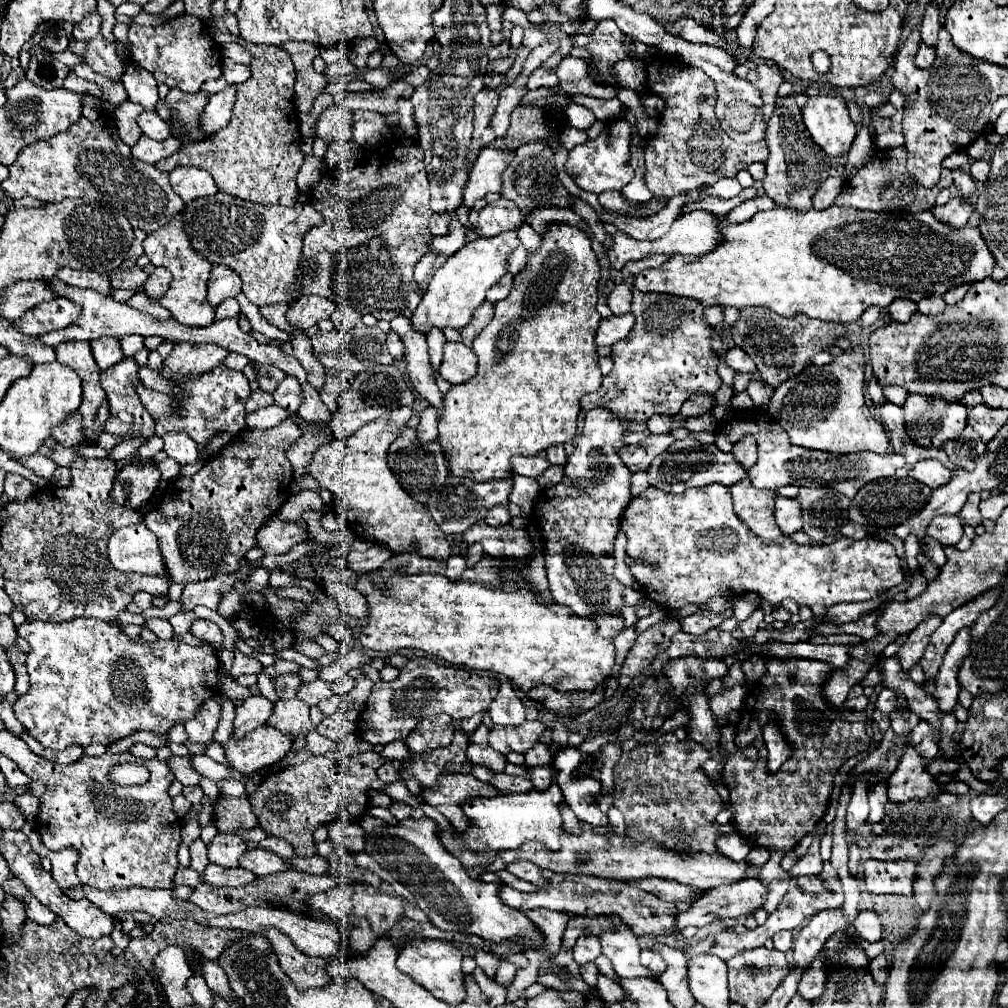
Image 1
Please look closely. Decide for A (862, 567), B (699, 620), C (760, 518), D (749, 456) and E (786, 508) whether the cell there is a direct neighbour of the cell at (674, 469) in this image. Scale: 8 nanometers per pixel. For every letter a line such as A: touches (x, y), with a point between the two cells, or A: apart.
A: touches (689, 490)
B: apart
C: touches (738, 481)
D: touches (738, 462)
E: apart

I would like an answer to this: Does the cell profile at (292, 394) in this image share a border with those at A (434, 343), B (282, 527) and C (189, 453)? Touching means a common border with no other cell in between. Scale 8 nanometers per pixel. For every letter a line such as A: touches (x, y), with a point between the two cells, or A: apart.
A: apart
B: apart
C: apart

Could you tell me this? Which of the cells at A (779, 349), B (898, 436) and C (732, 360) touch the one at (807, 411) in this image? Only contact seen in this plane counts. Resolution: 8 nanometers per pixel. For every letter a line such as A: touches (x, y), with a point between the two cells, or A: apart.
A: touches (793, 374)
B: touches (881, 425)
C: apart

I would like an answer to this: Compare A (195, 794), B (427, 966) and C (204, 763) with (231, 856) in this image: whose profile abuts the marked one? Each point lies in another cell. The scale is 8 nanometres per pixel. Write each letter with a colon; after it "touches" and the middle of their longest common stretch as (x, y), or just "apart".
A: apart
B: apart
C: apart

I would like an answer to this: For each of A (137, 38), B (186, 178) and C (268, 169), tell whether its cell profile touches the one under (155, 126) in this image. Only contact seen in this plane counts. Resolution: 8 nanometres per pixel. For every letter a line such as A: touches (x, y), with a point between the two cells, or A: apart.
A: apart
B: apart
C: apart

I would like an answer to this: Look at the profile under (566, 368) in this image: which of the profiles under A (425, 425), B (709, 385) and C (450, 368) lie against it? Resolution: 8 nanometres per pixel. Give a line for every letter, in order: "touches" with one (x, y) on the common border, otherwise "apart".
A: touches (438, 430)
B: touches (590, 393)
C: touches (476, 369)

